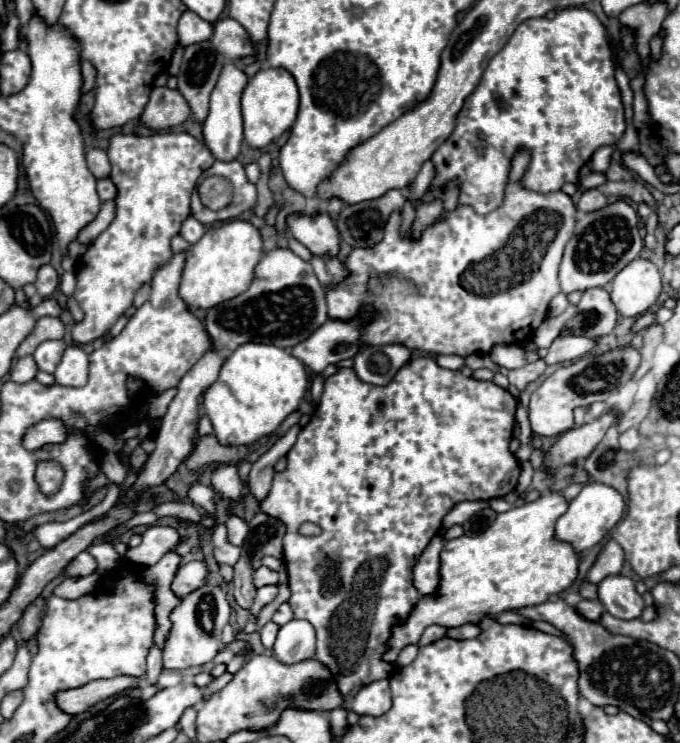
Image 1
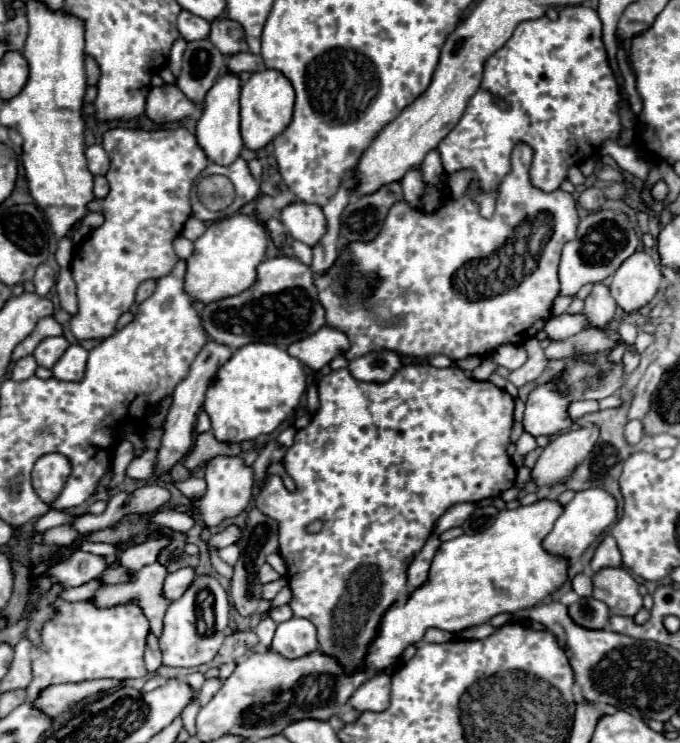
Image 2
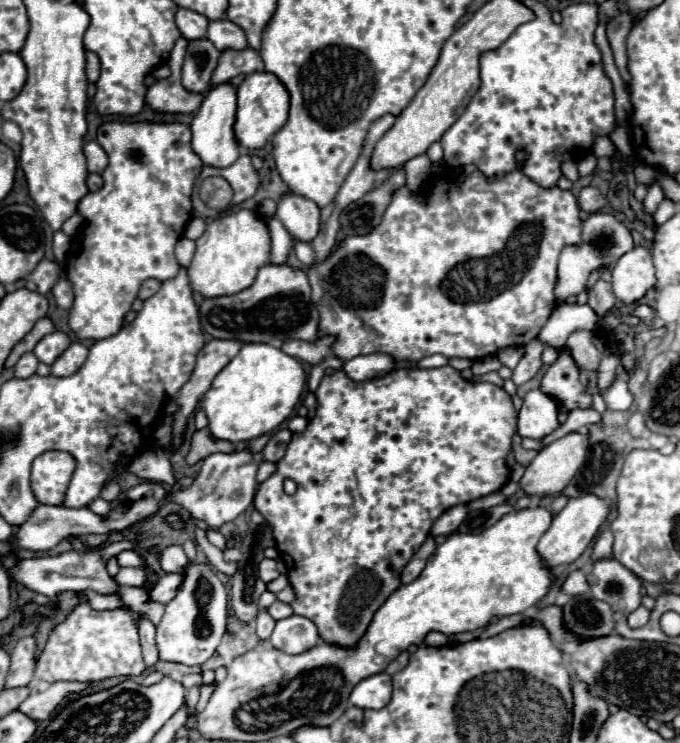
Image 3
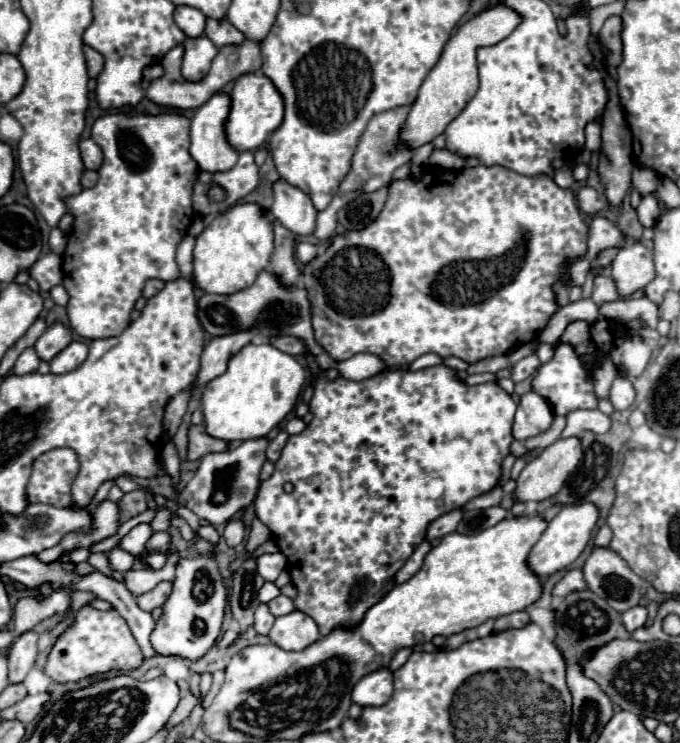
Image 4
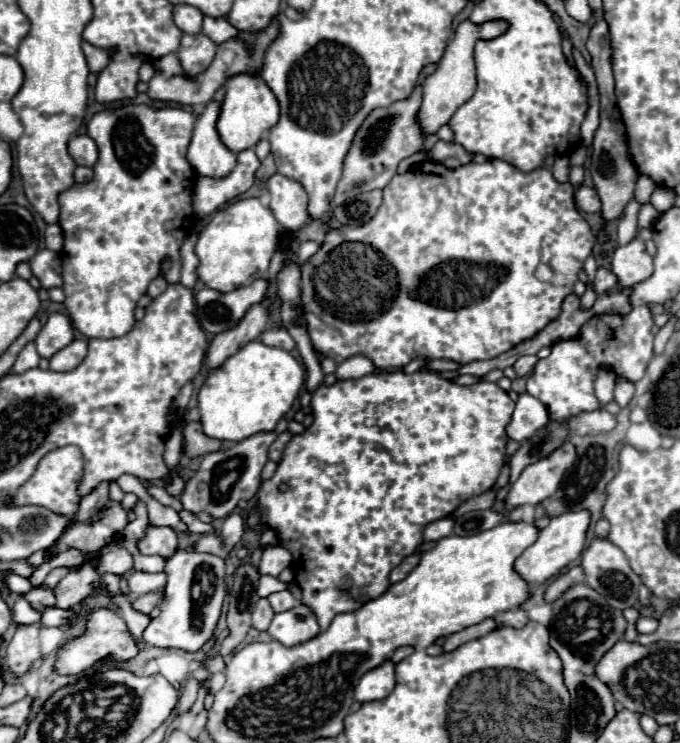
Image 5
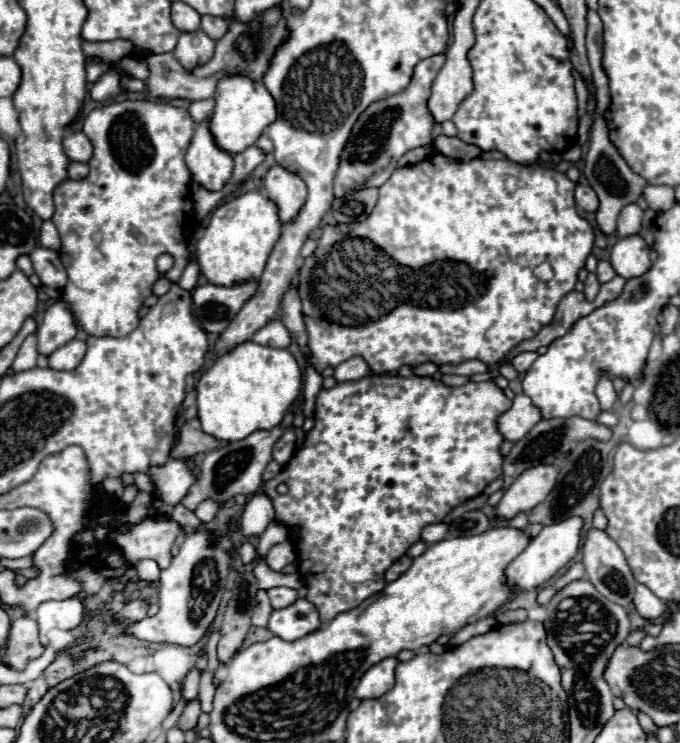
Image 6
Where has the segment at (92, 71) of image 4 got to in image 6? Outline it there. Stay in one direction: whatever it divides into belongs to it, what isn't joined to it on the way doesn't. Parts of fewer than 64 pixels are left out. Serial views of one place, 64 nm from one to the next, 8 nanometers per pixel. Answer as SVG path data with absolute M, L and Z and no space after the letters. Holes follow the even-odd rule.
M112 40L112 42L84 42L82 50L86 57L98 58L104 64L118 62L120 58L132 54L132 44L128 40Z

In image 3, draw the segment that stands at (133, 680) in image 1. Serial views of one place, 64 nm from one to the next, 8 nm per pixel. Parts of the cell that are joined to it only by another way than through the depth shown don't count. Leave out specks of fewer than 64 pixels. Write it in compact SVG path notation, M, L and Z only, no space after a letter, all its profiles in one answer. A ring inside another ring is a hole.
M54 682L50 684L50 688L46 688L44 692L36 692L30 694L18 710L26 712L30 718L42 722L42 726L48 726L48 722L52 722L54 712L62 706L62 702L70 696L70 694L80 694L88 688L88 682Z

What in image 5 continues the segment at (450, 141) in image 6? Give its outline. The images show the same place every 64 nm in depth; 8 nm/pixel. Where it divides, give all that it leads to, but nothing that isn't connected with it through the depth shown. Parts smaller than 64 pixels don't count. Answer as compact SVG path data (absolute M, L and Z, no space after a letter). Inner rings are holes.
M436 142L434 148L430 150L430 160L444 164L446 168L458 168L462 164L468 164L472 160L472 154L468 154L462 146L452 144L452 142Z

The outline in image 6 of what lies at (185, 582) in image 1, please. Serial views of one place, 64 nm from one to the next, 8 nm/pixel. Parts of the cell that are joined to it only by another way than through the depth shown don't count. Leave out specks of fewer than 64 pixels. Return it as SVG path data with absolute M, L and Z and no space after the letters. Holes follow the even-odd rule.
M130 600L130 602L126 602L124 608L120 610L118 620L124 622L124 624L130 624L130 622L134 622L134 620L142 620L142 618L146 618L148 608L150 608L150 604L148 604L146 600Z

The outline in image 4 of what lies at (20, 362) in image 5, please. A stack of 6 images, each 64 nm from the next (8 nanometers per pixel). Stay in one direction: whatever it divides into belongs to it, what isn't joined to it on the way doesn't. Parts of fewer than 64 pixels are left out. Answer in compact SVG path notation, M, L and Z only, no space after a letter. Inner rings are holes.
M26 348L26 350L20 354L20 358L16 360L16 364L14 364L14 374L18 374L18 376L32 374L32 372L38 370L38 364L40 364L40 358L36 356L34 348Z

